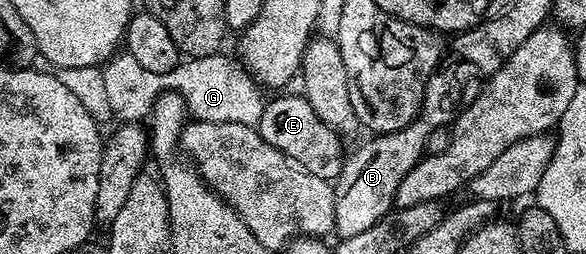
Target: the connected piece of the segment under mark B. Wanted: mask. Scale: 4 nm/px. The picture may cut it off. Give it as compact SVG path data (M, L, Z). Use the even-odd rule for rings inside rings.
M470 29L459 33L453 40L455 40L452 44L453 60L447 64L446 68L444 66L437 69L425 83L421 106L414 120L400 130L379 133L371 137L372 140L364 143L351 157L349 155L343 161L341 173L334 181L334 201L336 202L334 226L335 233L340 238L351 237L352 234L360 234L361 231L368 230L369 226L374 225L376 221L393 209L396 190L399 188L400 182L403 181L405 174L408 174L425 155L428 138L432 132L454 122L458 110L456 101L461 98L462 92L467 90L472 82L472 77L483 75L482 77L489 78L493 76L502 65L503 59L520 48L520 45L514 44L514 36L474 36Z

